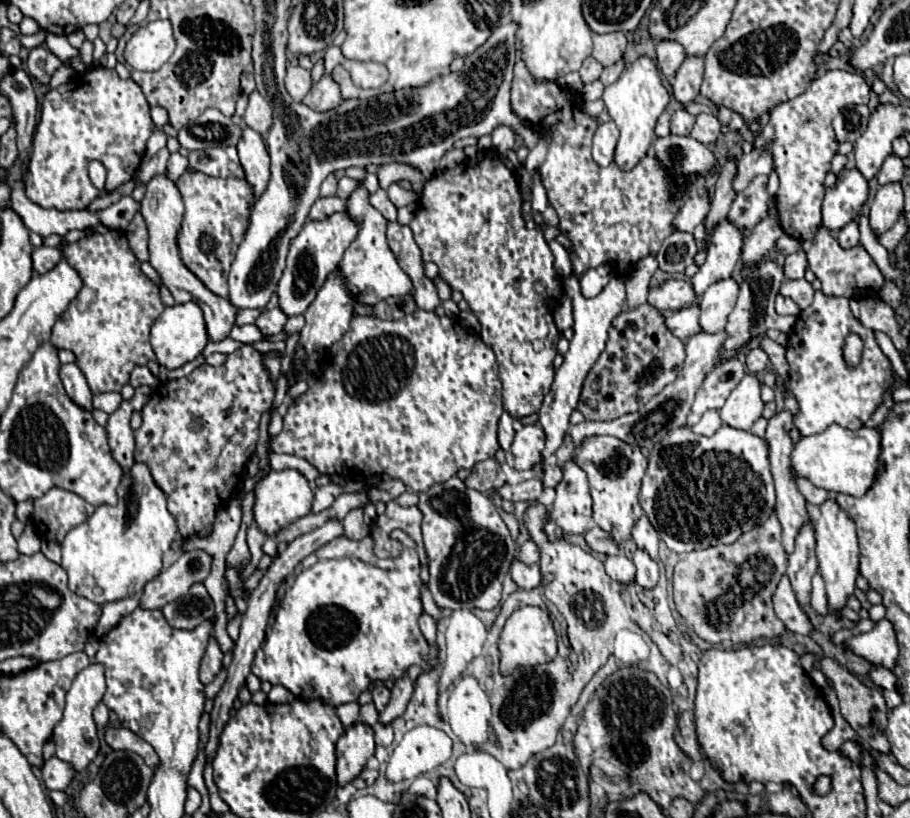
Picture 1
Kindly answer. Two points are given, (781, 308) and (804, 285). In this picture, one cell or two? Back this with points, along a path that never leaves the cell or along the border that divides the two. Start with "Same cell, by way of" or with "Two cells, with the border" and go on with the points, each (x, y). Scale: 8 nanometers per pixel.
Two cells, with the border (779, 293), (782, 296), (794, 300), (794, 302), (798, 304), (798, 306), (802, 310)

